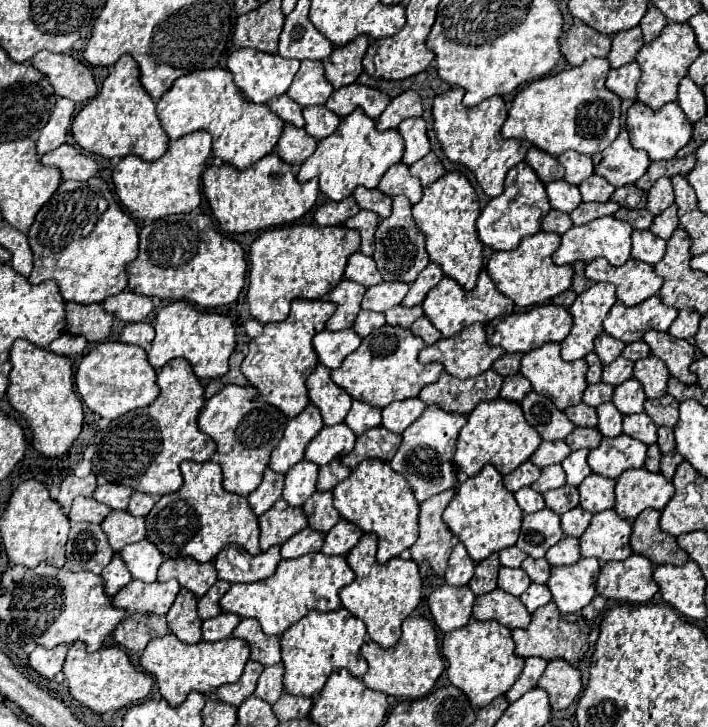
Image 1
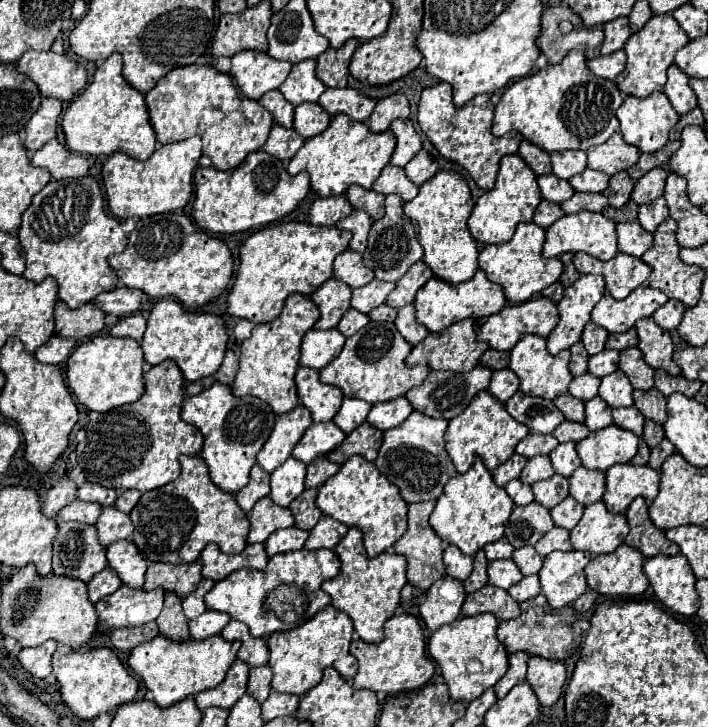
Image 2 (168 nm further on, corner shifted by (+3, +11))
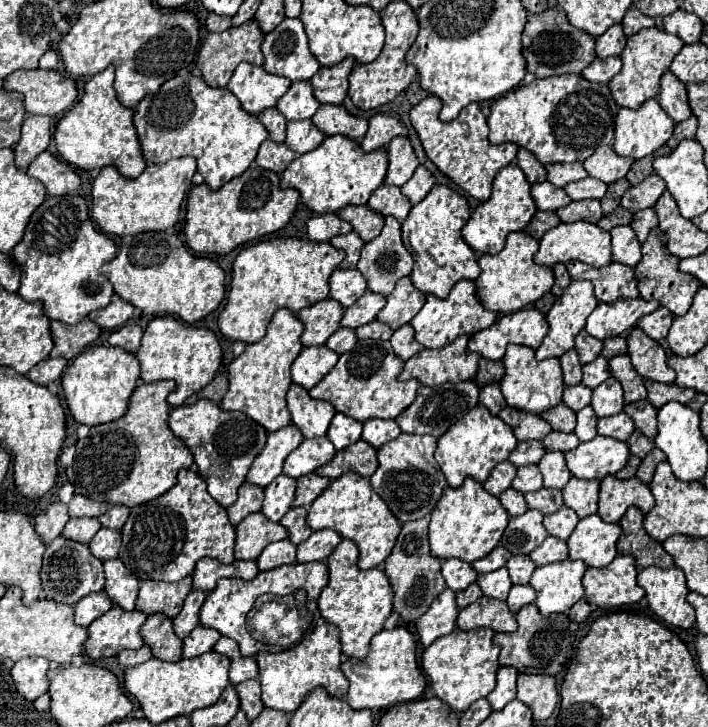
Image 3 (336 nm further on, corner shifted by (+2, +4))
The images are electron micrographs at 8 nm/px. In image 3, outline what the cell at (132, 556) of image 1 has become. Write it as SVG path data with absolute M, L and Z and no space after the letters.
M120 559L106 561L104 569L106 569L106 585L104 585L106 595L112 599L114 605L122 607L124 611L132 611L140 589L140 581L124 567Z

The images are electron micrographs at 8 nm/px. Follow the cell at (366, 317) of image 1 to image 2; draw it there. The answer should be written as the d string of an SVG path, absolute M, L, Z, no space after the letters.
M349 308L345 312L345 316L341 318L341 322L337 324L337 330L341 330L345 336L353 336L359 328L363 328L365 324L369 324L369 318L367 314L363 312L357 312L355 308Z

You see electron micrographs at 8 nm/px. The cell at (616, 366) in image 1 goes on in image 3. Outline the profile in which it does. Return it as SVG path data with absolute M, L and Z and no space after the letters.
M598 357L592 363L584 365L584 375L582 375L582 385L594 389L598 387L602 381L606 381L610 377L610 369L608 369L608 359L606 357Z

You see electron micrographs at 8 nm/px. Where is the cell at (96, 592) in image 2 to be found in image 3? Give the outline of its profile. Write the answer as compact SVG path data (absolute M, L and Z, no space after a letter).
M104 591L94 593L94 595L86 595L84 599L80 599L74 605L74 621L82 627L88 627L94 619L104 615L110 607L112 607L112 601L108 599L108 595Z

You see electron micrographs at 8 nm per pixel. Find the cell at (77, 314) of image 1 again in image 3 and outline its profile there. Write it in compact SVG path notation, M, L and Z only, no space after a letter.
M82 319L76 325L62 325L60 321L52 321L50 333L54 341L50 357L64 357L70 361L80 355L84 347L96 341L96 337L100 335L100 327L90 319Z

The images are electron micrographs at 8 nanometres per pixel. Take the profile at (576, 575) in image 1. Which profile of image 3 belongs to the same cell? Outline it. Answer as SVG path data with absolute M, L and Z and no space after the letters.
M558 561L536 567L530 585L536 589L536 605L542 615L566 613L578 599L584 597L582 575L584 561Z

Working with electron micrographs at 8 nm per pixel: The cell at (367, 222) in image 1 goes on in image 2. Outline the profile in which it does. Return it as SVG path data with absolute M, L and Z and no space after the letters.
M353 210L349 216L345 216L345 220L339 220L335 226L349 230L353 234L353 238L349 242L351 250L361 252L361 254L365 252L367 234L369 234L369 228L371 228L371 216L367 216L363 210Z

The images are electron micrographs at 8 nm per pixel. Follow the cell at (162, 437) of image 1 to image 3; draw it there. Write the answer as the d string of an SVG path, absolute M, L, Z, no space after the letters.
M174 381L142 383L134 389L124 417L90 427L88 437L78 439L76 459L66 469L68 481L78 495L106 501L110 505L136 507L152 501L176 485L180 469L188 469L194 461L188 447L170 431L166 397L174 389Z

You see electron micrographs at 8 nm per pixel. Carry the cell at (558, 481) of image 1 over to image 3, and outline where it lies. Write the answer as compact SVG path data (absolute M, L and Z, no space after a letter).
M526 465L526 467L520 467L516 471L516 477L512 481L512 487L520 493L528 493L528 491L536 491L536 489L542 489L542 475L540 475L540 469L536 465Z

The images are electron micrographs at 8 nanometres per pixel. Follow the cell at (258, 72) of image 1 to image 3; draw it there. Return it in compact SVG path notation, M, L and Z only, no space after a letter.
M240 63L228 83L228 89L240 99L242 109L250 115L258 115L264 109L276 107L278 99L288 91L290 79L274 77L262 67Z

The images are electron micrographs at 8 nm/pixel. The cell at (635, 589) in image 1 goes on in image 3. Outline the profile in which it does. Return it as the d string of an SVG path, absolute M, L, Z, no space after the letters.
M618 555L602 569L588 569L584 573L586 601L602 609L638 603L644 591L636 583L636 573L636 561L630 555Z

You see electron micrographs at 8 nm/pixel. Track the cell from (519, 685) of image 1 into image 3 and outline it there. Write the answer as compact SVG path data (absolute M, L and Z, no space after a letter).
M500 667L496 675L496 689L486 697L494 711L506 707L516 697L516 669L514 667Z

